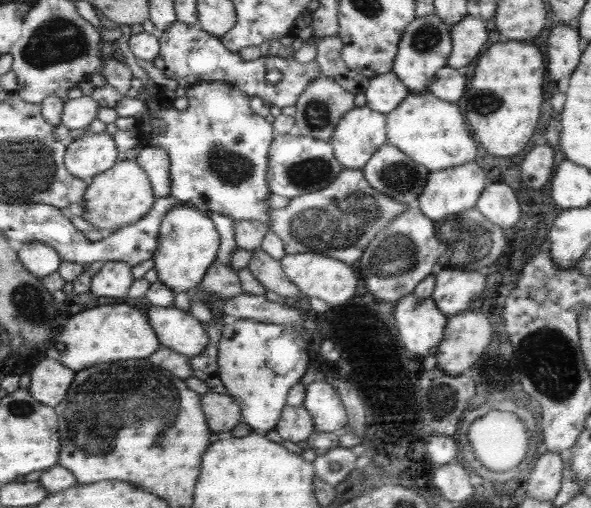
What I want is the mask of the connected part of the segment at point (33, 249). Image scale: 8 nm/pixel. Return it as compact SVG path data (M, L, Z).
M40 242L24 244L17 254L24 269L40 280L56 272L62 261L50 246Z

